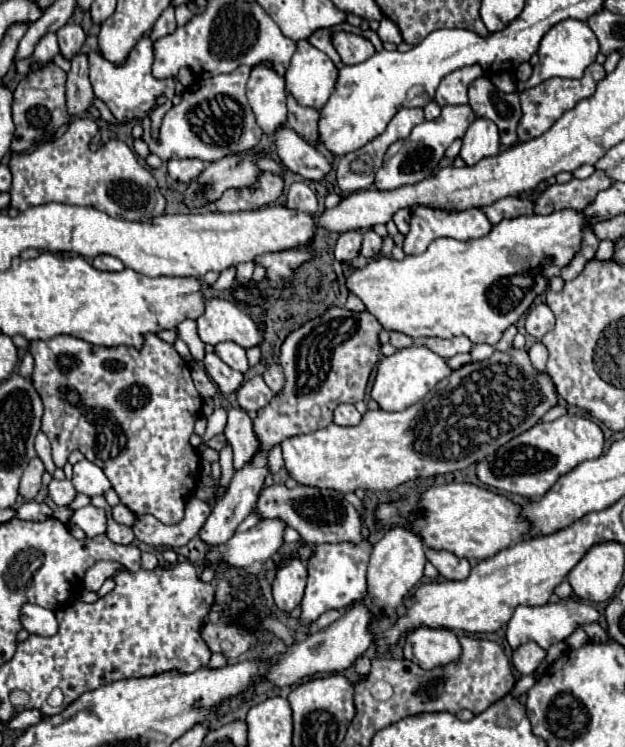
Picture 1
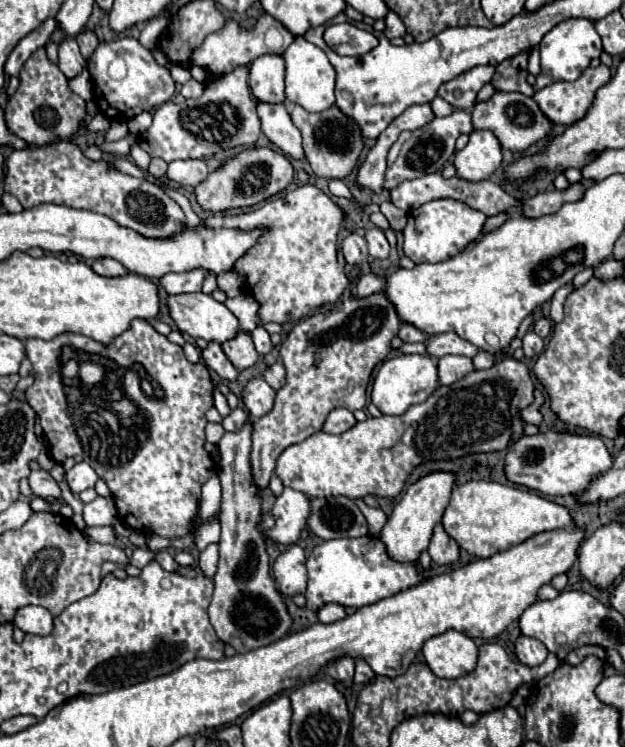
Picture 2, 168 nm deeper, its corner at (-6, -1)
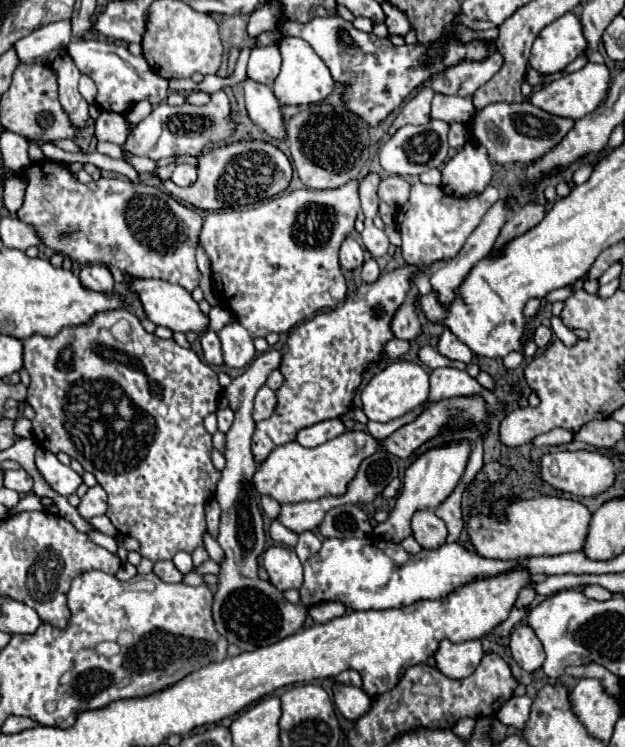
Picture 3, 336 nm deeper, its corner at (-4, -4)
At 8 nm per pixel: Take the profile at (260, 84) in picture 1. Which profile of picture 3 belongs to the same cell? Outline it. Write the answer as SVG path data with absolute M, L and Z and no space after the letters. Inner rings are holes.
M266 46L266 48L254 48L248 60L248 76L254 82L272 86L282 66L282 58L278 52L278 46Z

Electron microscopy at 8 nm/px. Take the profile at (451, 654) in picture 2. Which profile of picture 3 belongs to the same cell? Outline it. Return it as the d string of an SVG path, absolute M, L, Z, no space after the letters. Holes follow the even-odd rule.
M442 640L434 654L434 660L436 660L436 668L444 676L460 680L470 676L478 668L482 656L484 656L484 650L480 640L468 640L462 644Z

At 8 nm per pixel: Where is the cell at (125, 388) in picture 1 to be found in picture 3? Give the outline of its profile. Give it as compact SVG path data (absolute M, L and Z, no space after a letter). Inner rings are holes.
M114 310L114 312L104 312L102 316L94 316L90 326L78 326L78 328L64 328L58 336L54 338L44 338L44 336L32 336L22 342L24 344L24 368L30 374L30 386L26 394L26 402L34 408L36 416L32 420L34 426L34 442L52 452L64 452L70 458L78 460L86 472L92 472L98 480L98 484L106 490L108 494L108 512L106 516L112 520L116 530L124 536L134 536L140 542L140 554L152 562L158 560L172 560L178 550L192 552L196 546L202 546L202 534L206 532L206 522L204 522L204 504L206 500L214 494L216 482L220 472L212 466L210 460L210 450L212 450L212 436L206 432L202 420L204 416L216 412L218 398L222 394L222 388L218 384L216 372L204 364L192 350L186 350L178 346L174 340L162 340L156 334L148 334L140 320L130 314L128 310ZM120 318L130 318L130 340L128 342L118 342L110 328L120 320Z

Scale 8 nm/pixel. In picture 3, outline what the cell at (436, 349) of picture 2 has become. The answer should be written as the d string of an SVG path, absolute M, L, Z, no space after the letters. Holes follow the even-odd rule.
M448 328L442 332L438 340L438 352L450 360L460 360L464 364L472 362L472 350L466 348L466 344L462 344Z

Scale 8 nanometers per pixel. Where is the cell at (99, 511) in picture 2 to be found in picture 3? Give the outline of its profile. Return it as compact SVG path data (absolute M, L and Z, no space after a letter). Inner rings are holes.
M96 484L94 488L88 488L86 496L80 500L78 512L82 518L94 518L100 514L106 514L108 504L106 504L106 492L102 490L100 484Z

